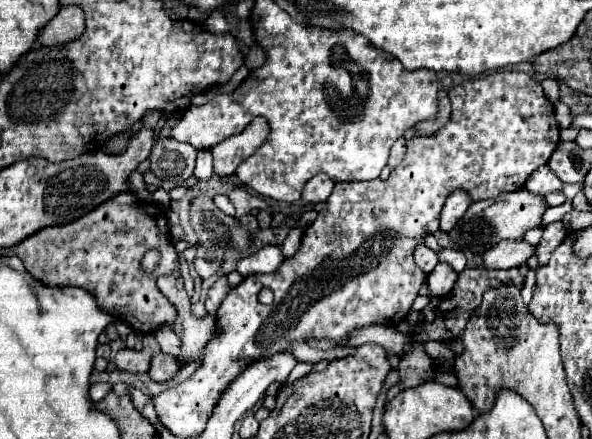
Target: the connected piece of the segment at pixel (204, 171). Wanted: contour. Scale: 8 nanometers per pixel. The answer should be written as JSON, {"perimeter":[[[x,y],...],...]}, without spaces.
{"perimeter":[[[198,149],[198,157],[196,157],[196,169],[194,175],[200,181],[206,181],[212,177],[212,155],[206,149]]]}

